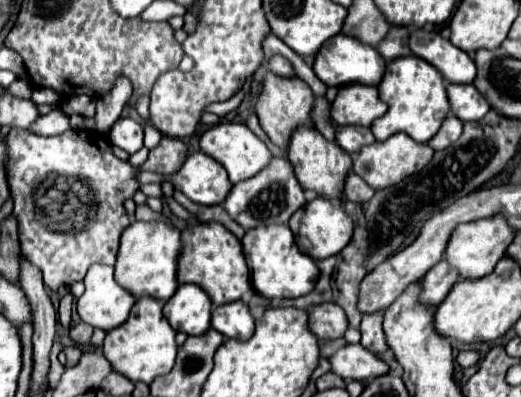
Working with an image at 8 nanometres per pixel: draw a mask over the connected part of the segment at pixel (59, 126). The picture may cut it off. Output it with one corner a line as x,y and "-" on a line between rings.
52,110
52,112
48,112
46,116
36,118
36,120
30,124
28,130
34,132
34,134
42,134
42,136
54,136
54,134
62,134
62,132
68,130
68,128
70,128
70,120
68,120
64,114

